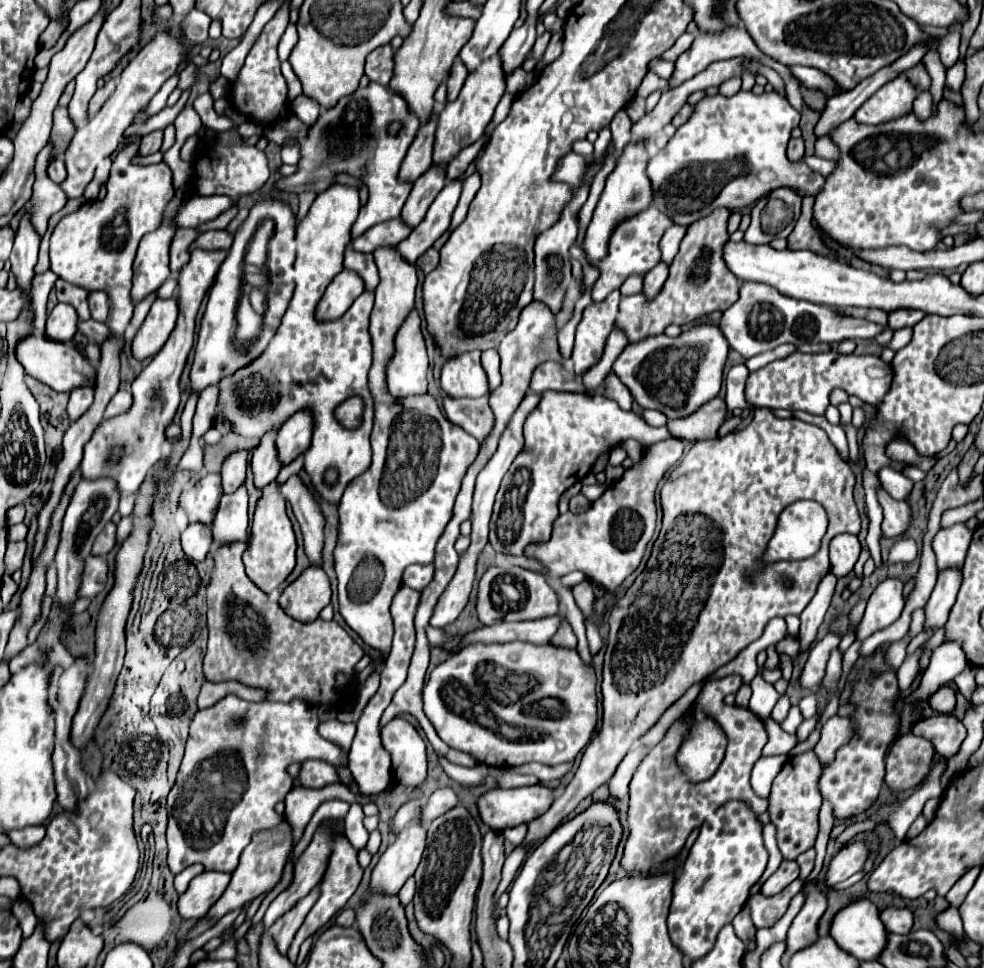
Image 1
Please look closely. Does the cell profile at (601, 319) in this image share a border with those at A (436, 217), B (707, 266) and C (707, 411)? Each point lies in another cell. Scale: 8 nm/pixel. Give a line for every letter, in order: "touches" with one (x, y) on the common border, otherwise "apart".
A: apart
B: touches (618, 311)
C: apart

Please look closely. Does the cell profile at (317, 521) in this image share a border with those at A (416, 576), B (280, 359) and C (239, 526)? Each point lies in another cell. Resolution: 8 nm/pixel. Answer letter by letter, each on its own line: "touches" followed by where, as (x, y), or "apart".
A: apart
B: touches (315, 493)
C: apart

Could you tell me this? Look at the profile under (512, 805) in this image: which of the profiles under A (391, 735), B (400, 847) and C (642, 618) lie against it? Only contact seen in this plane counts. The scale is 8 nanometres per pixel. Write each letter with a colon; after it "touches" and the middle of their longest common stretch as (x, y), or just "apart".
A: apart
B: apart
C: touches (544, 812)

